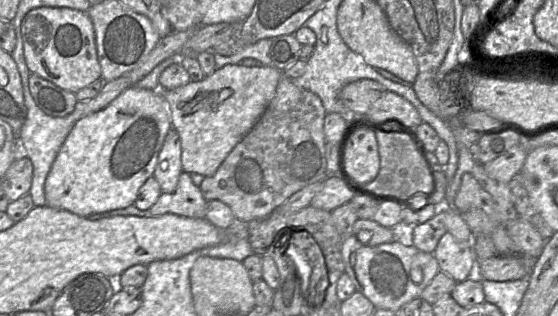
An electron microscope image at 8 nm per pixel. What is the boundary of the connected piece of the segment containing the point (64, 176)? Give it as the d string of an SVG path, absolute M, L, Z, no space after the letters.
M127 88L102 110L75 122L45 180L47 205L85 218L133 205L141 186L153 176L158 154L171 127L170 112L161 90Z

